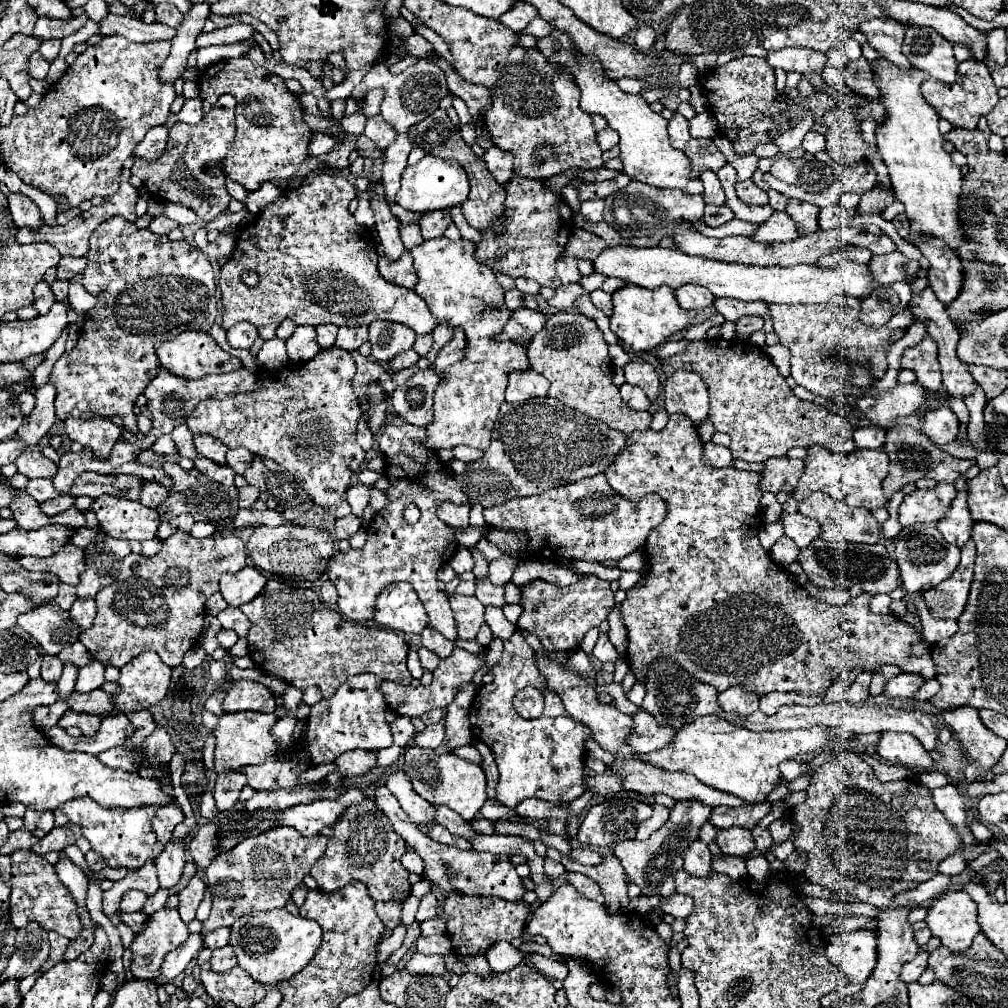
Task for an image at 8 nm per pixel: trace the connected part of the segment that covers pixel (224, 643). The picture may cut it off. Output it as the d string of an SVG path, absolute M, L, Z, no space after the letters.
M221 629L221 631L217 633L217 639L219 639L221 647L229 651L229 649L231 649L231 647L237 643L237 639L239 639L239 637L237 637L237 633L235 633L235 631L227 631L227 629Z

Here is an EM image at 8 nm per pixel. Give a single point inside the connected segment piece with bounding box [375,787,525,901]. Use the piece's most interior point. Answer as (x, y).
(479, 874)

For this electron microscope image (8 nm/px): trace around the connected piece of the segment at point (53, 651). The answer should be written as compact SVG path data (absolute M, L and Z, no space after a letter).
M55 601L19 615L17 623L37 639L47 655L57 655L63 647L75 643L81 633L77 623L69 619L69 613L61 611Z

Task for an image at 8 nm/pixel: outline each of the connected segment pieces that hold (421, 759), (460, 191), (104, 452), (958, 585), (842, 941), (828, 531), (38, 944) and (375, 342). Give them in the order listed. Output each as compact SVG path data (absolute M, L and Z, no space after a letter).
M411 745L405 751L405 773L411 777L415 791L427 799L431 805L447 805L457 811L465 821L471 821L487 801L485 793L485 773L477 763L465 761L453 753L435 755L435 751L419 749Z
M425 155L417 165L409 165L401 177L401 189L397 193L397 203L409 211L435 211L461 205L469 195L469 179L465 169L457 161L447 161L441 157Z
M71 417L65 421L65 435L105 461L111 457L111 449L121 437L121 427L105 417L93 417L89 421Z
M965 543L965 547L961 549L961 563L957 571L947 581L923 593L927 609L935 619L957 619L963 613L973 579L975 555L975 543Z
M859 929L853 933L833 935L827 943L827 957L839 965L853 983L865 983L877 961L877 933Z
M821 491L811 493L799 503L799 513L821 523L821 539L825 541L851 541L851 543L877 543L881 539L881 525L873 517L873 513L865 507L849 507L831 495L823 495Z
M37 923L21 929L15 939L15 951L9 957L5 971L1 973L1 981L5 979L25 979L39 971L43 961L49 955L49 941L47 931L41 929Z
M373 321L369 325L371 357L379 363L387 363L401 351L411 349L415 337L417 335L411 327L403 327L399 323L389 323L389 321Z

